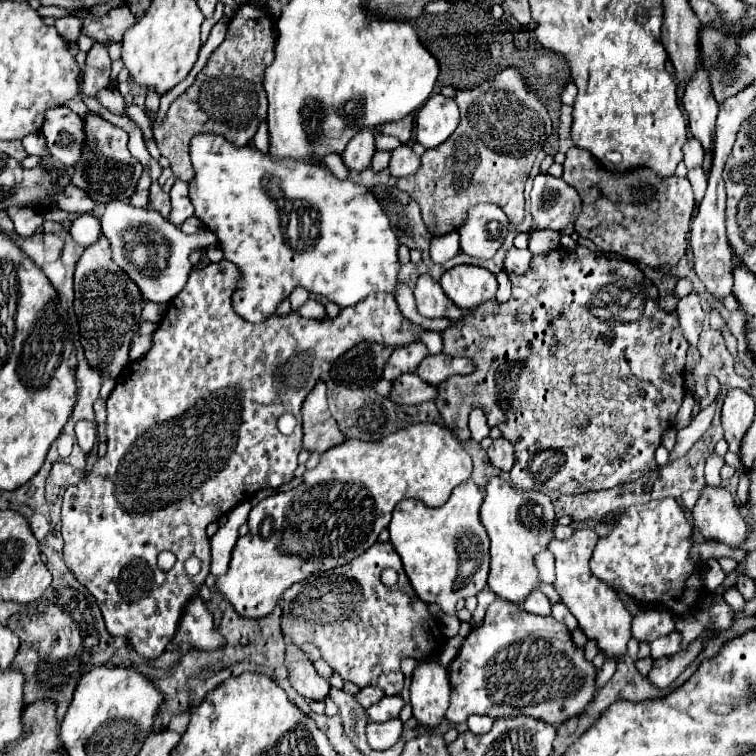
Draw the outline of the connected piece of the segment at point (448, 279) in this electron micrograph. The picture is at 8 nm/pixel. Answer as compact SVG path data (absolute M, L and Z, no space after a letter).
M455 266L441 276L441 286L449 300L461 310L477 308L479 304L495 298L497 280L485 268L479 266Z

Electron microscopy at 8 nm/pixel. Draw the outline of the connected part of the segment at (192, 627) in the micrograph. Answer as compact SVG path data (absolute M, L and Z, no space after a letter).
M197 596L189 602L181 622L179 622L179 630L173 638L173 642L177 646L189 644L191 648L197 650L221 650L227 640L217 632L215 624L213 624L213 614L205 608L203 600Z

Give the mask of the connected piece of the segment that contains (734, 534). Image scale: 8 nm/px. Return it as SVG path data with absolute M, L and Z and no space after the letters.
M705 486L699 502L693 508L695 530L707 540L723 542L729 548L741 548L747 542L749 524L739 514L735 500L725 488Z

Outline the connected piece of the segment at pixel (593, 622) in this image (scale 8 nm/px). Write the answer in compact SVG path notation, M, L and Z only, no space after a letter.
M577 530L569 540L553 540L549 550L555 554L555 568L557 568L557 582L555 590L563 598L569 612L579 620L579 628L589 640L597 642L597 648L607 658L621 658L627 652L627 642L631 638L631 614L627 612L625 604L617 596L611 586L599 582L589 570L591 550L599 536L593 530Z

